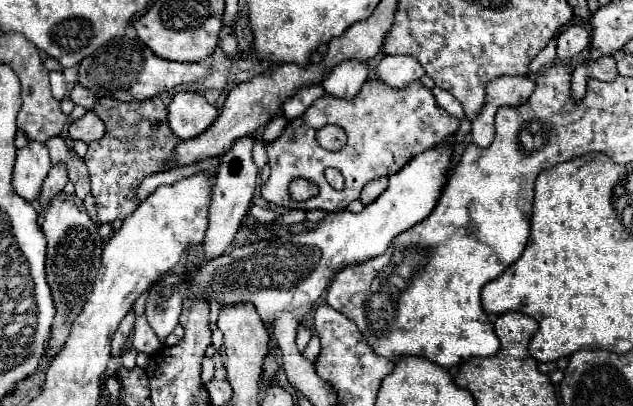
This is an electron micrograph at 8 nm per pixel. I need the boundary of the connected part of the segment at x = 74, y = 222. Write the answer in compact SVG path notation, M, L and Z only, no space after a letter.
M61 191L51 199L51 203L43 211L41 219L41 229L47 239L47 281L53 291L53 299L57 305L57 317L53 321L53 333L49 341L49 349L39 365L39 369L45 369L47 359L53 357L65 343L69 329L77 315L81 313L83 303L87 301L95 275L101 265L101 249L103 249L103 239L99 235L99 227L91 217L85 213L83 205L75 201L75 195L67 195Z

